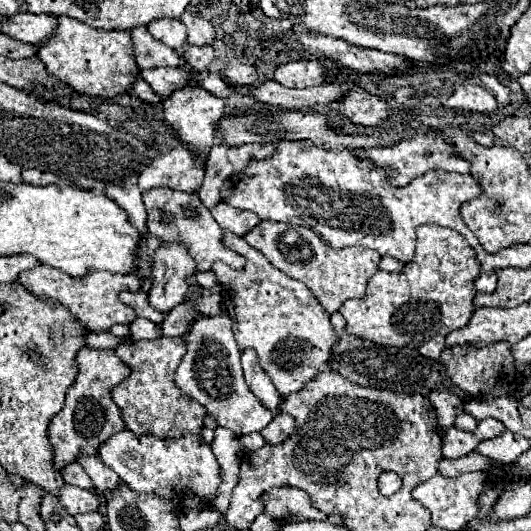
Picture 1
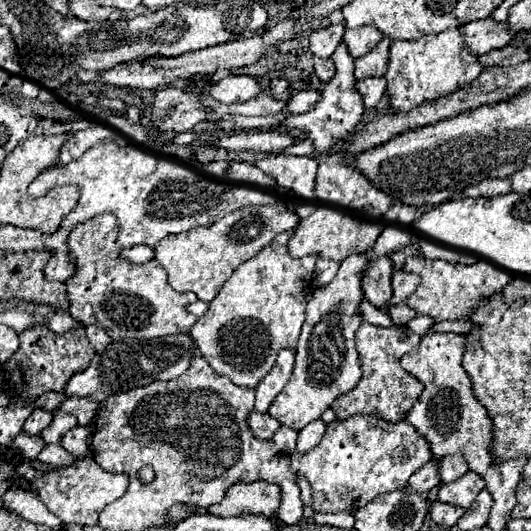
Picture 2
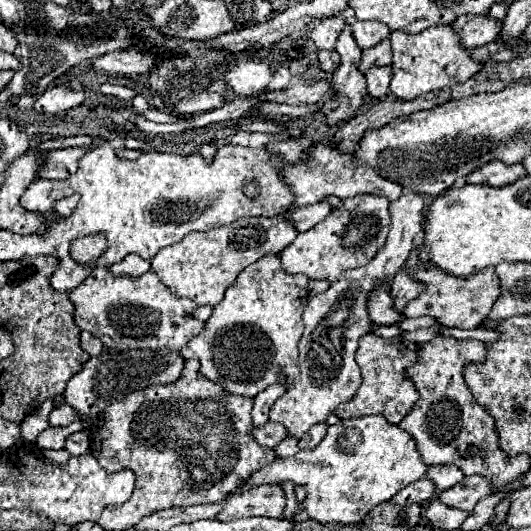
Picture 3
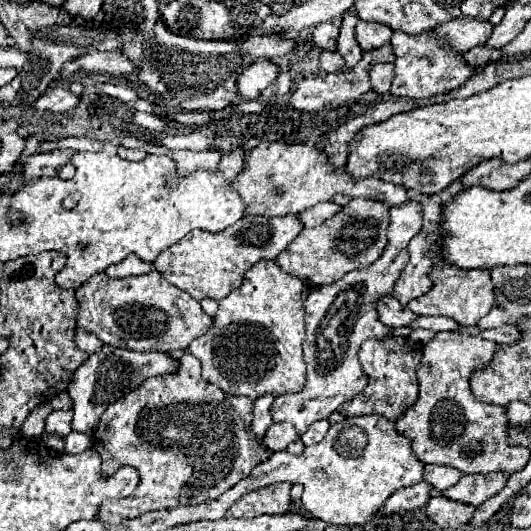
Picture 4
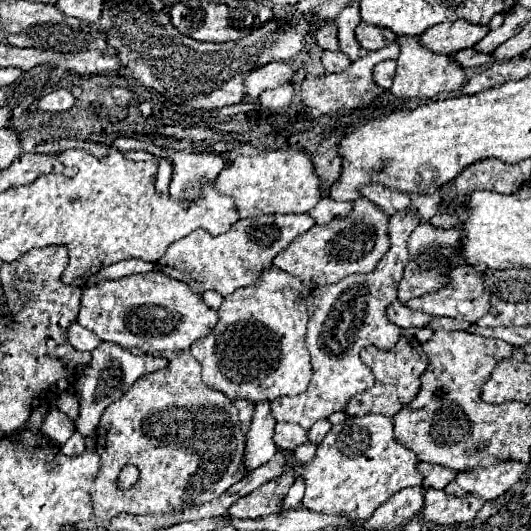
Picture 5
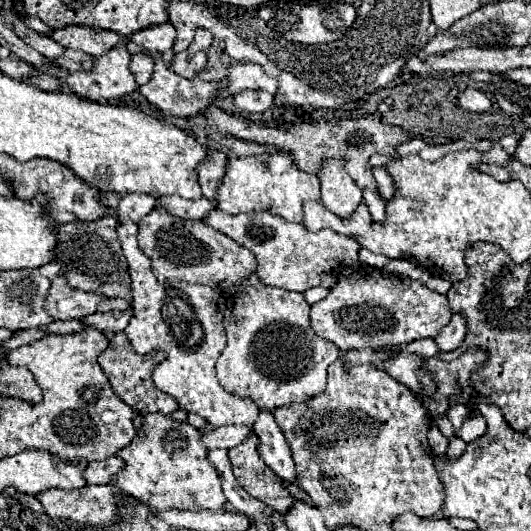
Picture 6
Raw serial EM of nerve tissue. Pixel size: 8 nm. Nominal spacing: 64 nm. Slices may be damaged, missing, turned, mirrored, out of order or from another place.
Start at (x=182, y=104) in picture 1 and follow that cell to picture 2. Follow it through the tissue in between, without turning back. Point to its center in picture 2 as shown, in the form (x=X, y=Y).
(x=329, y=122)

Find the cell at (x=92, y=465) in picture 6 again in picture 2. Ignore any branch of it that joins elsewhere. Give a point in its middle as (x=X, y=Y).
(x=452, y=468)

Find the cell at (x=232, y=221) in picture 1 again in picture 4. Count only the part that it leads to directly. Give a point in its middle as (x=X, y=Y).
(x=313, y=217)

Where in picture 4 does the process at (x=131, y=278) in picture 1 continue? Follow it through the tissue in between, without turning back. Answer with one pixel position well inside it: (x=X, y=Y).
(x=465, y=297)

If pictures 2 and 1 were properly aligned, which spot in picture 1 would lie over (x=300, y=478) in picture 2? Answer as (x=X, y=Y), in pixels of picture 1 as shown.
(x=232, y=483)

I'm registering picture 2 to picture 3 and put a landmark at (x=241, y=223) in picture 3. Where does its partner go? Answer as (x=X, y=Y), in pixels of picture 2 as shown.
(x=246, y=209)

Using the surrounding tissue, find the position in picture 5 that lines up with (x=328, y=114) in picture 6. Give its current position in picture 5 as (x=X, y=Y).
(x=202, y=114)

